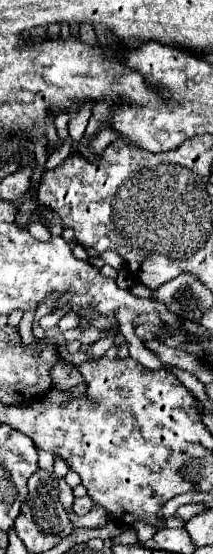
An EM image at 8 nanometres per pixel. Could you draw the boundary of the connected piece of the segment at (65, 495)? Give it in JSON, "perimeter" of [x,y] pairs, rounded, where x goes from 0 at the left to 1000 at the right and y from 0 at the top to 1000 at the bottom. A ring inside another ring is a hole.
{"perimeter":[[[272,866],[263,870],[282,877],[282,906],[300,910],[300,917],[338,921],[338,906],[347,906],[347,895],[338,895],[338,881],[300,870],[300,866]]]}

